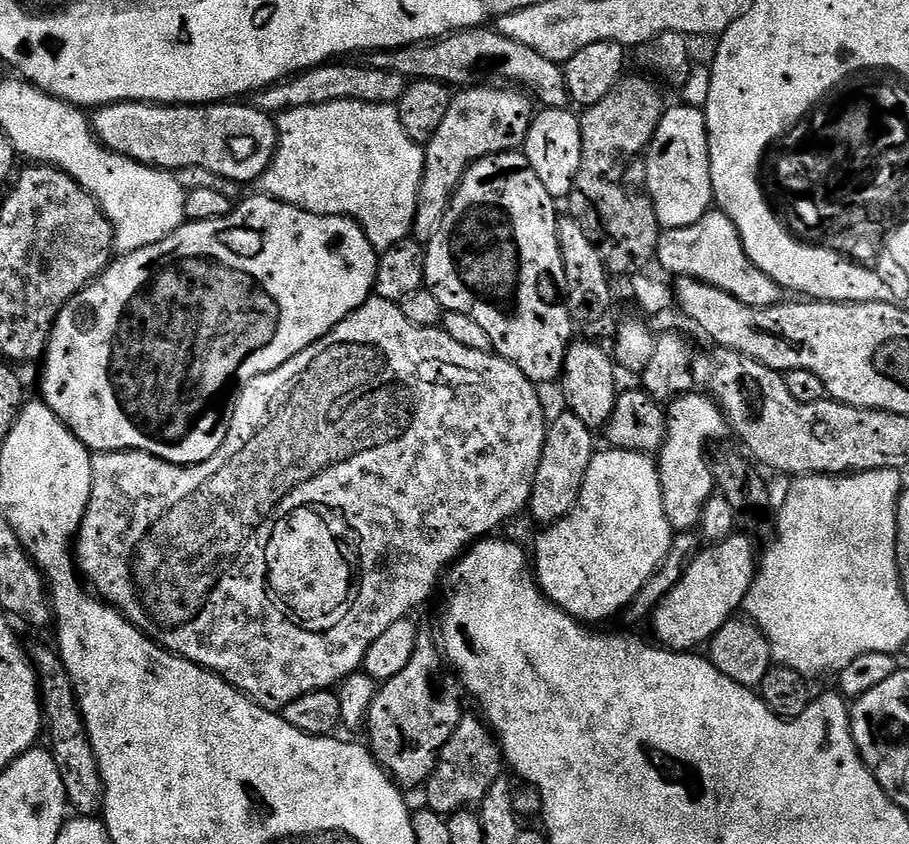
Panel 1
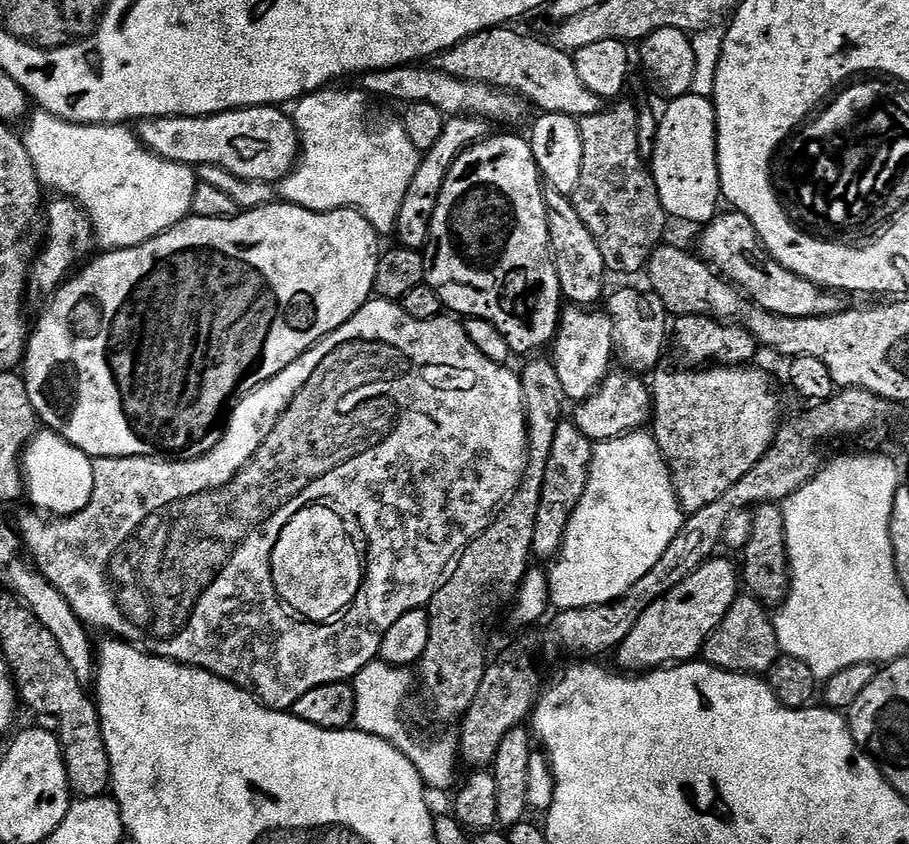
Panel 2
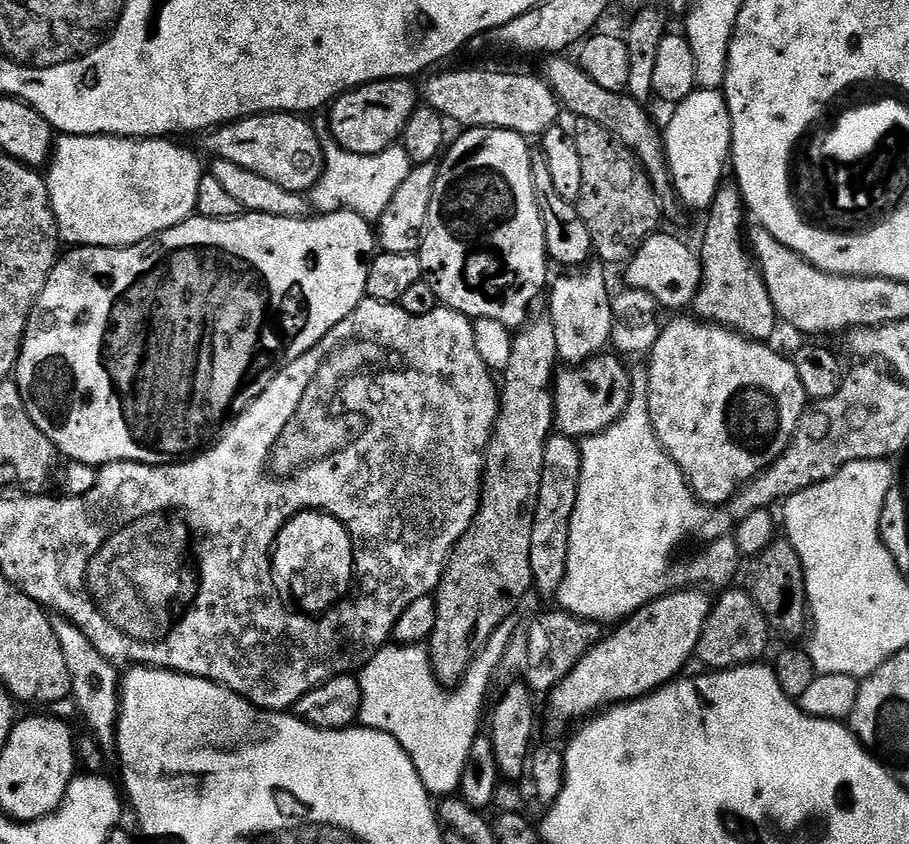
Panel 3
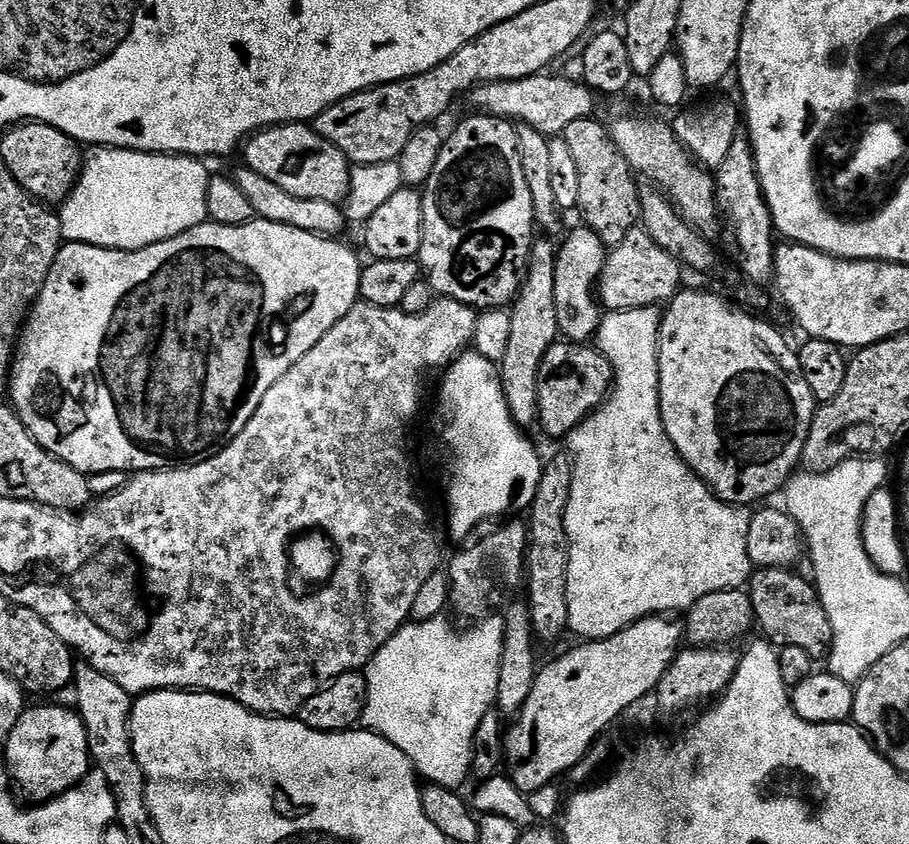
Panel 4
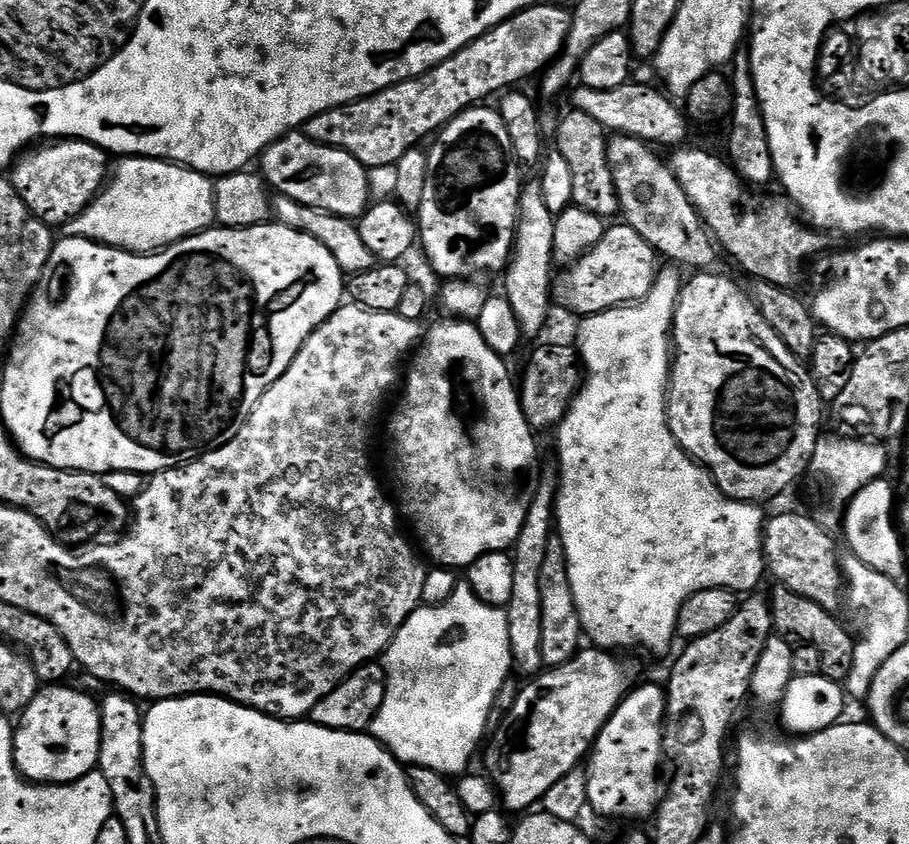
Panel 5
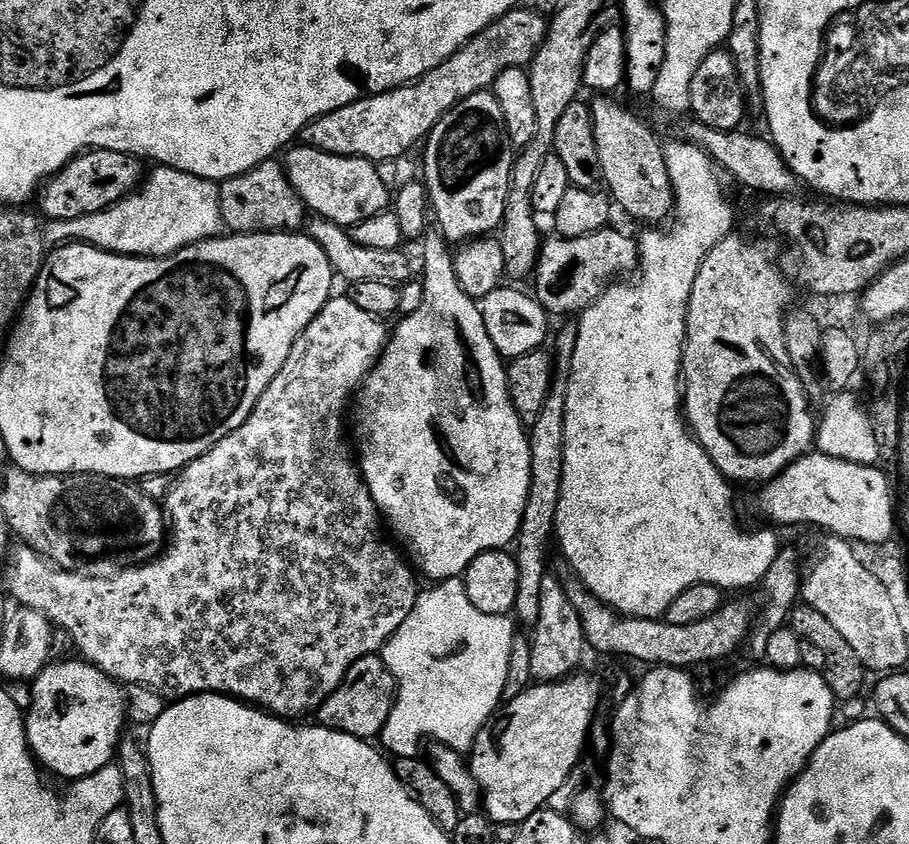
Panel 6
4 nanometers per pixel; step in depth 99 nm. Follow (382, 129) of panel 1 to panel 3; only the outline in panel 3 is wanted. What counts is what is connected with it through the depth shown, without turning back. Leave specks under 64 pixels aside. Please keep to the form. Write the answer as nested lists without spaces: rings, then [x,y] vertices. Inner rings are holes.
[[[332,142],[324,150],[324,173],[320,181],[312,187],[310,204],[317,213],[353,212],[364,220],[375,222],[380,219],[382,210],[390,206],[394,194],[406,174],[414,167],[408,151],[403,146],[393,146],[378,154],[354,154]]]

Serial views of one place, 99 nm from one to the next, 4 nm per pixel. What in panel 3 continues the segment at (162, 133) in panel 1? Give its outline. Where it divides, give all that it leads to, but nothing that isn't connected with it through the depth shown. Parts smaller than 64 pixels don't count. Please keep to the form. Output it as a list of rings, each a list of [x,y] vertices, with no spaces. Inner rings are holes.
[[[263,112],[261,116],[248,116],[215,129],[207,137],[208,148],[215,159],[254,170],[254,174],[270,178],[270,182],[282,186],[282,190],[308,194],[324,173],[325,145],[320,144],[315,130],[304,120],[307,119],[303,115],[294,112]]]

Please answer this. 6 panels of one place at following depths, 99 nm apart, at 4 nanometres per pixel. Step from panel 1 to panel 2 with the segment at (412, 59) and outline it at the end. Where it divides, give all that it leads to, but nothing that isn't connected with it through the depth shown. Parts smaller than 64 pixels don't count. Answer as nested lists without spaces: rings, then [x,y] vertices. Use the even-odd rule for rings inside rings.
[[[501,26],[482,30],[440,53],[435,57],[435,67],[454,78],[482,82],[514,92],[531,107],[533,104],[540,108],[536,110],[541,113],[553,112],[579,118],[598,114],[604,109],[604,99],[594,94],[594,90],[586,90],[586,86],[582,86],[582,78],[578,78],[578,70],[569,53],[563,52],[555,43],[543,44],[514,29],[512,26]]]

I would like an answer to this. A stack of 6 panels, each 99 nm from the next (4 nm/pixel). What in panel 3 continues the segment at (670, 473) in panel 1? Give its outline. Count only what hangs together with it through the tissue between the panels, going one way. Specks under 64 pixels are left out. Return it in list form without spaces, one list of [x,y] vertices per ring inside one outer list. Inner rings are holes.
[[[692,314],[673,316],[676,317],[668,325],[661,327],[657,341],[646,356],[650,422],[660,445],[682,470],[697,500],[705,506],[724,506],[743,484],[765,472],[783,454],[809,398],[795,363],[768,348],[772,346],[750,340],[721,324],[709,324]]]

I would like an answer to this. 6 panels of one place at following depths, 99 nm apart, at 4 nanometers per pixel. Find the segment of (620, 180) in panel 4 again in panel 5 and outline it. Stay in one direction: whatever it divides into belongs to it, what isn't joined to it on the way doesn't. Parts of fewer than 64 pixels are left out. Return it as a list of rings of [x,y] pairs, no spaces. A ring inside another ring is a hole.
[[[568,110],[556,128],[554,144],[555,151],[566,158],[570,174],[574,177],[573,205],[605,218],[621,211],[620,196],[612,183],[612,167],[608,165],[609,139],[609,133],[600,125],[598,118],[590,118],[590,114],[585,112]]]

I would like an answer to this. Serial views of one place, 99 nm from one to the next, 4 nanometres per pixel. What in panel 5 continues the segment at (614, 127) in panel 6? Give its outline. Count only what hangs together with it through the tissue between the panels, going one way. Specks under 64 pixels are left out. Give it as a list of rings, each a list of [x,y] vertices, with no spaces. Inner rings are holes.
[[[619,134],[613,135],[608,141],[608,165],[612,167],[612,183],[616,189],[616,192],[620,196],[620,206],[622,209],[622,220],[623,223],[629,224],[634,230],[638,230],[638,234],[642,238],[646,238],[646,242],[650,242],[652,249],[656,251],[657,257],[666,259],[665,261],[671,262],[673,265],[681,266],[680,264],[685,264],[686,267],[692,268],[688,270],[708,270],[713,267],[712,264],[716,260],[716,252],[718,253],[718,245],[712,238],[711,232],[704,227],[704,222],[701,220],[700,215],[696,212],[696,207],[690,202],[690,198],[686,194],[686,190],[682,190],[682,186],[678,182],[678,178],[672,173],[671,167],[659,156],[657,149],[653,145],[647,144],[645,140],[636,140],[632,136],[622,136]]]

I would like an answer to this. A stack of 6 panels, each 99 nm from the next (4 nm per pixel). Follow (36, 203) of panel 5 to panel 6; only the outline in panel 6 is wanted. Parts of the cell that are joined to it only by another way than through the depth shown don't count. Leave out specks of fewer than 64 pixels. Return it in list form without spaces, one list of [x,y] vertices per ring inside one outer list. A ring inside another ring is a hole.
[[[93,148],[74,157],[69,164],[44,181],[38,192],[40,208],[49,221],[86,218],[104,212],[113,204],[131,196],[146,179],[145,161],[139,156],[122,154],[118,150]]]

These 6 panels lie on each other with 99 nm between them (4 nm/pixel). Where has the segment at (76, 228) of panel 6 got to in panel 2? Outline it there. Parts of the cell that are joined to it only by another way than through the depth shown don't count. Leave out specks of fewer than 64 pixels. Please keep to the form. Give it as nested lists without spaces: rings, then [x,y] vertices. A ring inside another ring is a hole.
[[[36,110],[27,117],[26,125],[28,129],[22,132],[22,139],[26,150],[30,154],[30,162],[34,166],[34,170],[38,174],[41,185],[45,189],[53,188],[56,194],[61,197],[73,200],[75,204],[80,205],[84,209],[90,222],[92,223],[92,235],[97,245],[101,244],[101,249],[115,250],[117,248],[133,248],[142,242],[146,242],[150,238],[154,238],[158,234],[162,234],[166,230],[170,230],[173,226],[180,223],[192,211],[192,203],[194,202],[194,190],[197,186],[196,173],[189,165],[179,164],[178,162],[170,162],[163,160],[160,156],[155,156],[150,149],[145,148],[140,143],[139,137],[127,132],[127,127],[119,124],[72,124],[69,120],[60,120],[54,114],[43,110]]]

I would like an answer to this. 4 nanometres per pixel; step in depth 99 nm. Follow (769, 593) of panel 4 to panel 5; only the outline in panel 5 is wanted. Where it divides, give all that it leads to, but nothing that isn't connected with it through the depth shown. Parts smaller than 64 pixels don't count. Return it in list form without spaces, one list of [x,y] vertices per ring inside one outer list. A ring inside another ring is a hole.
[[[783,586],[773,587],[773,592],[770,592],[770,603],[772,605],[772,627],[781,637],[795,638],[799,643],[809,644],[814,646],[814,650],[818,650],[818,654],[822,654],[822,673],[829,680],[837,682],[847,681],[850,674],[850,666],[854,666],[854,650],[856,649],[856,640],[839,624],[833,613],[827,612],[822,606],[818,606],[818,602],[810,602],[810,598],[802,598],[802,594],[794,594],[794,590]]]

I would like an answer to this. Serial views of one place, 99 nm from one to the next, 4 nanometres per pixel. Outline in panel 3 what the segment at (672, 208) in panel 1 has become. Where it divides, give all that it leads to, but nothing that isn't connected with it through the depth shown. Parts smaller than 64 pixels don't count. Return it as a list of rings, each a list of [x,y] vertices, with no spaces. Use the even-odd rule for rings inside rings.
[[[697,87],[685,100],[675,105],[671,112],[672,117],[669,118],[668,125],[663,125],[662,135],[664,137],[664,153],[672,175],[672,185],[676,187],[676,194],[685,209],[707,210],[711,208],[720,185],[725,183],[724,168],[726,172],[732,154],[732,123],[730,122],[728,103],[723,91]]]

